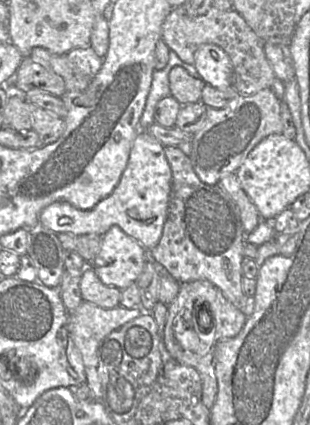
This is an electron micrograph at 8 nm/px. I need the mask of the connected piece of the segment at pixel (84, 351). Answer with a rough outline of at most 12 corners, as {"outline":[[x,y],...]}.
{"outline":[[83,301],[69,314],[69,334],[86,384],[101,402],[98,349],[140,307],[101,308]]}

